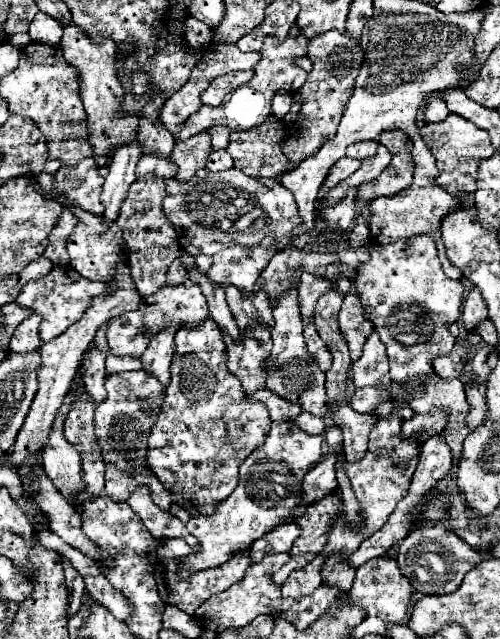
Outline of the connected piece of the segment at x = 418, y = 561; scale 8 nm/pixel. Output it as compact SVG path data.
M421 528L413 530L407 538L399 542L397 548L397 564L405 578L413 582L413 588L421 594L449 594L455 592L463 580L463 576L481 562L477 550L473 550L465 540L461 540L455 532L447 528Z

